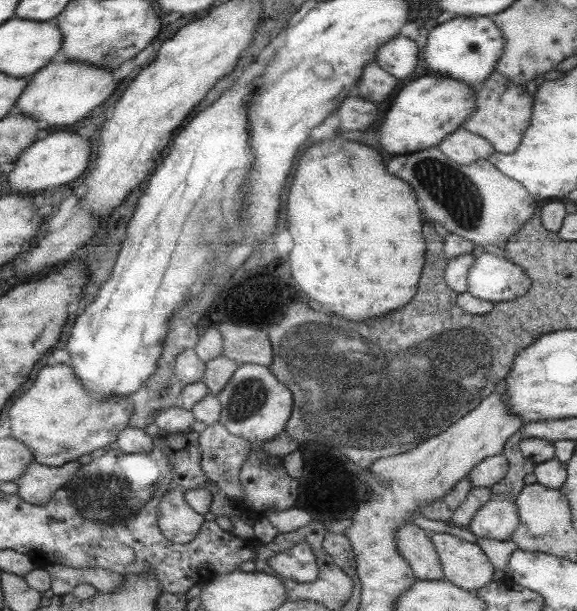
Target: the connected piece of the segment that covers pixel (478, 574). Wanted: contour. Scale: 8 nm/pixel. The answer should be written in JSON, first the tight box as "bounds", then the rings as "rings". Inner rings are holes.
{"bounds":[431,533,494,591],"rings":[[[431,533],[444,578],[462,589],[476,591],[494,580],[494,566],[475,542],[446,533]]]}

